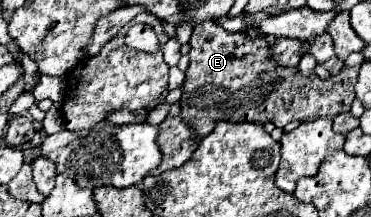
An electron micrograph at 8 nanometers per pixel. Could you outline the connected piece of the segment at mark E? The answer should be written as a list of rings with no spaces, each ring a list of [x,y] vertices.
[[[203,21],[195,25],[189,43],[191,63],[185,71],[181,113],[199,139],[203,139],[217,121],[269,121],[275,127],[285,127],[291,121],[311,121],[347,113],[355,99],[353,83],[349,81],[323,81],[315,73],[301,75],[299,67],[281,67],[277,59],[273,59],[271,45],[265,37],[227,33],[215,25],[215,21]]]

